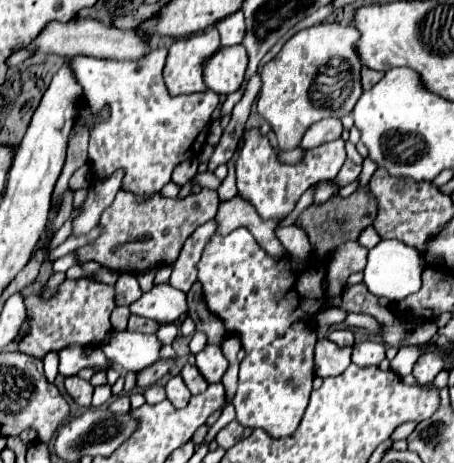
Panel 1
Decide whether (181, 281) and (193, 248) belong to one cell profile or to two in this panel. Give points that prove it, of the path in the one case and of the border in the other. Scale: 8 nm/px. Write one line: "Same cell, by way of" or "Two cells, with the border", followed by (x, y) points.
Same cell, by way of (182, 263)

